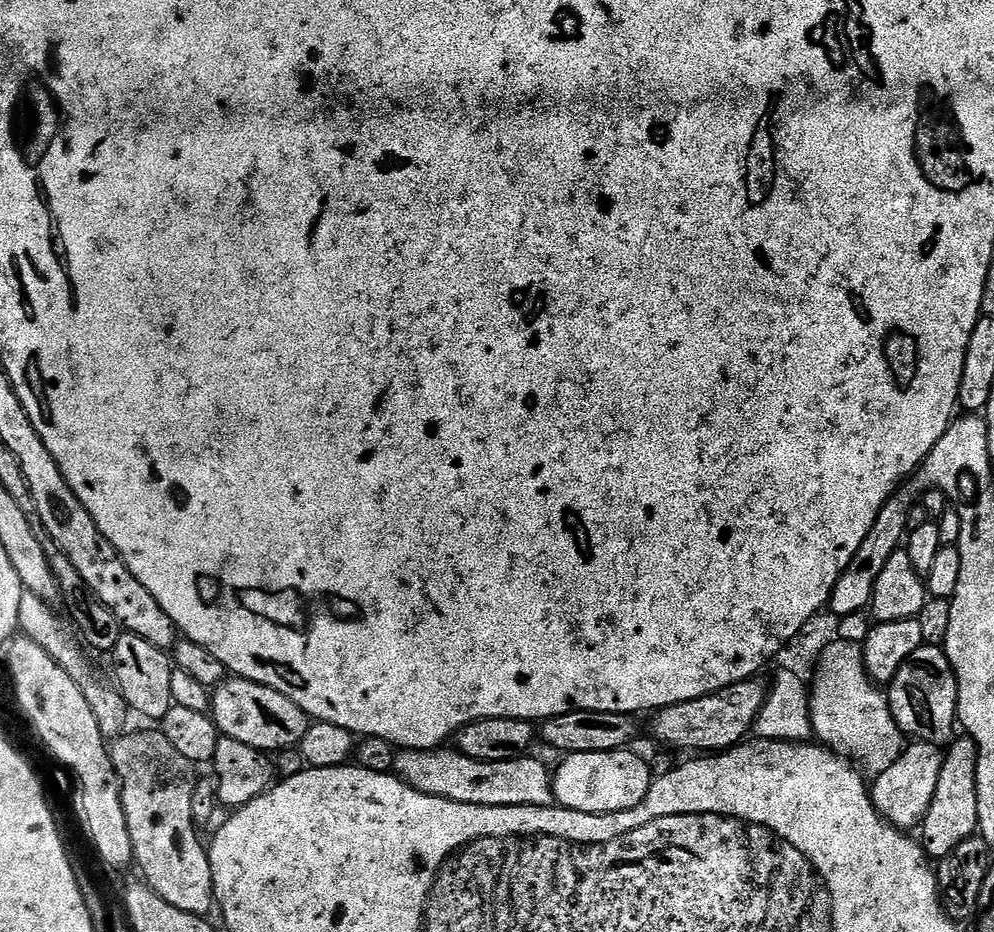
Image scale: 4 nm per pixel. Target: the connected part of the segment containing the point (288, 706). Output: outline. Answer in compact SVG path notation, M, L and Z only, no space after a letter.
M225 679L211 697L210 717L219 735L234 738L234 742L242 742L265 754L280 752L283 748L295 749L310 725L310 717L289 696L253 680Z

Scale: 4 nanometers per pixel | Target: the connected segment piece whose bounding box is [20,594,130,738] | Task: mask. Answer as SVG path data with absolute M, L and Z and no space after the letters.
M24 595L20 607L20 628L23 635L27 639L38 642L38 646L42 646L54 658L54 662L58 662L58 666L62 666L62 670L66 670L66 674L70 674L70 678L74 678L74 682L82 690L82 694L86 694L86 702L90 702L90 710L94 710L94 718L98 718L98 726L104 737L115 738L121 735L129 727L127 724L128 716L130 717L130 709L123 694L111 683L109 683L110 685L103 684L96 677L96 672L92 669L87 654L80 649L81 641L78 639L77 633L75 631L72 633L64 625L63 618L52 607L53 605L49 601L40 596Z

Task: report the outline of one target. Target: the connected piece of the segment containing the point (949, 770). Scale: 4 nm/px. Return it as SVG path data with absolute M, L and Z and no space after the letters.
M966 734L953 739L944 752L942 774L938 774L938 790L934 790L934 802L922 825L924 851L933 861L939 862L959 846L966 838L977 835L978 822L978 758L976 743Z

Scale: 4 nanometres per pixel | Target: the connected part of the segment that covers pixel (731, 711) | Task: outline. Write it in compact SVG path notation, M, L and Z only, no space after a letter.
M756 678L743 680L702 698L659 709L651 717L652 732L668 748L697 748L700 754L715 754L735 748L753 731L764 705L766 688L758 681Z

